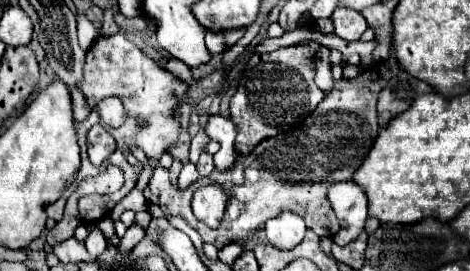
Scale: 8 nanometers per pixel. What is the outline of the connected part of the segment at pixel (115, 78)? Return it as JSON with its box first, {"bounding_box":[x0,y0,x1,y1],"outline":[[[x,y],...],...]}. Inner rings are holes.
{"bounding_box":[47,31,189,221],"outline":[[[119,31],[111,37],[99,37],[91,49],[87,51],[87,63],[83,69],[83,95],[87,97],[87,103],[91,105],[91,115],[83,121],[83,123],[75,123],[77,125],[77,135],[79,135],[79,147],[81,147],[81,171],[77,175],[77,179],[73,181],[71,187],[65,189],[65,193],[47,207],[47,215],[55,221],[61,221],[63,217],[63,209],[65,209],[65,201],[67,197],[77,189],[77,183],[85,177],[93,177],[97,175],[97,169],[91,165],[88,157],[87,149],[87,131],[93,125],[103,125],[117,141],[117,145],[137,145],[139,149],[143,149],[143,153],[147,155],[147,159],[159,159],[165,153],[171,153],[171,149],[177,145],[179,133],[181,133],[181,117],[179,117],[179,107],[185,103],[187,97],[187,89],[189,85],[181,79],[177,79],[173,73],[161,69],[151,57],[147,57],[135,43],[131,43],[125,37],[125,31]],[[105,97],[121,97],[125,111],[127,111],[127,121],[121,127],[109,127],[101,121],[99,113],[97,113],[97,103]],[[137,119],[145,121],[147,125],[139,125]]]}

